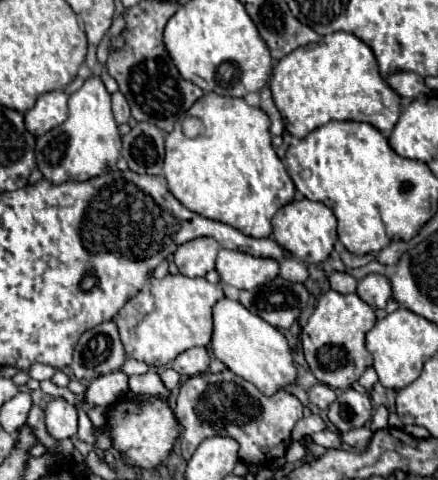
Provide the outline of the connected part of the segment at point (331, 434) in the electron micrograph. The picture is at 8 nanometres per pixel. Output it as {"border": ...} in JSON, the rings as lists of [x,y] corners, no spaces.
{"border":[[[324,429],[320,433],[314,433],[312,435],[312,441],[318,443],[318,445],[322,445],[322,447],[326,447],[326,449],[340,449],[342,447],[342,439],[340,439],[338,431]]]}

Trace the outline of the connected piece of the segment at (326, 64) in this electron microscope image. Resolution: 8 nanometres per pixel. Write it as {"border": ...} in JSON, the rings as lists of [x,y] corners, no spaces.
{"border":[[[330,33],[318,43],[294,49],[274,65],[270,89],[286,129],[294,137],[306,137],[332,119],[366,121],[386,137],[402,115],[402,97],[382,79],[372,49],[350,33]]]}

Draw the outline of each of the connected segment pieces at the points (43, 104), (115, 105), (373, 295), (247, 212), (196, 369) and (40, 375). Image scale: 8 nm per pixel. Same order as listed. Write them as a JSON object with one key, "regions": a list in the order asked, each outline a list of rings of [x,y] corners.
{"regions":[[[[48,91],[40,95],[36,105],[24,115],[26,129],[30,129],[34,137],[40,137],[50,129],[62,125],[68,117],[66,101],[68,101],[68,95],[64,91]]],[[[116,91],[112,95],[112,111],[114,111],[116,123],[128,123],[128,119],[130,119],[130,107],[128,107],[126,97],[120,91]]],[[[370,273],[366,275],[360,283],[358,283],[358,297],[362,301],[366,301],[370,307],[374,309],[384,309],[386,307],[386,301],[390,299],[392,295],[392,287],[390,287],[390,281],[386,275],[380,275],[380,273]]],[[[204,93],[186,115],[194,115],[204,123],[204,137],[188,139],[182,135],[180,125],[174,125],[174,129],[166,135],[166,157],[164,157],[164,177],[168,181],[170,193],[190,211],[226,223],[244,235],[250,237],[270,237],[272,233],[272,217],[274,213],[288,205],[294,199],[296,187],[286,173],[284,163],[278,159],[274,147],[272,147],[272,135],[270,135],[270,119],[268,115],[248,105],[244,99],[238,97],[222,97],[216,93]]],[[[206,347],[188,349],[172,361],[172,369],[176,369],[180,375],[188,375],[188,377],[204,373],[204,371],[208,371],[208,367],[210,367],[210,355],[208,355]]],[[[36,363],[30,367],[27,373],[31,378],[41,382],[43,380],[50,380],[52,375],[54,375],[54,369],[50,369],[48,365]]]]}

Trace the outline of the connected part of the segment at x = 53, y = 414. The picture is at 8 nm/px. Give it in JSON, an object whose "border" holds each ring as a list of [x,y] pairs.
{"border":[[[52,399],[46,413],[46,431],[52,439],[64,441],[78,433],[78,411],[66,399]]]}

